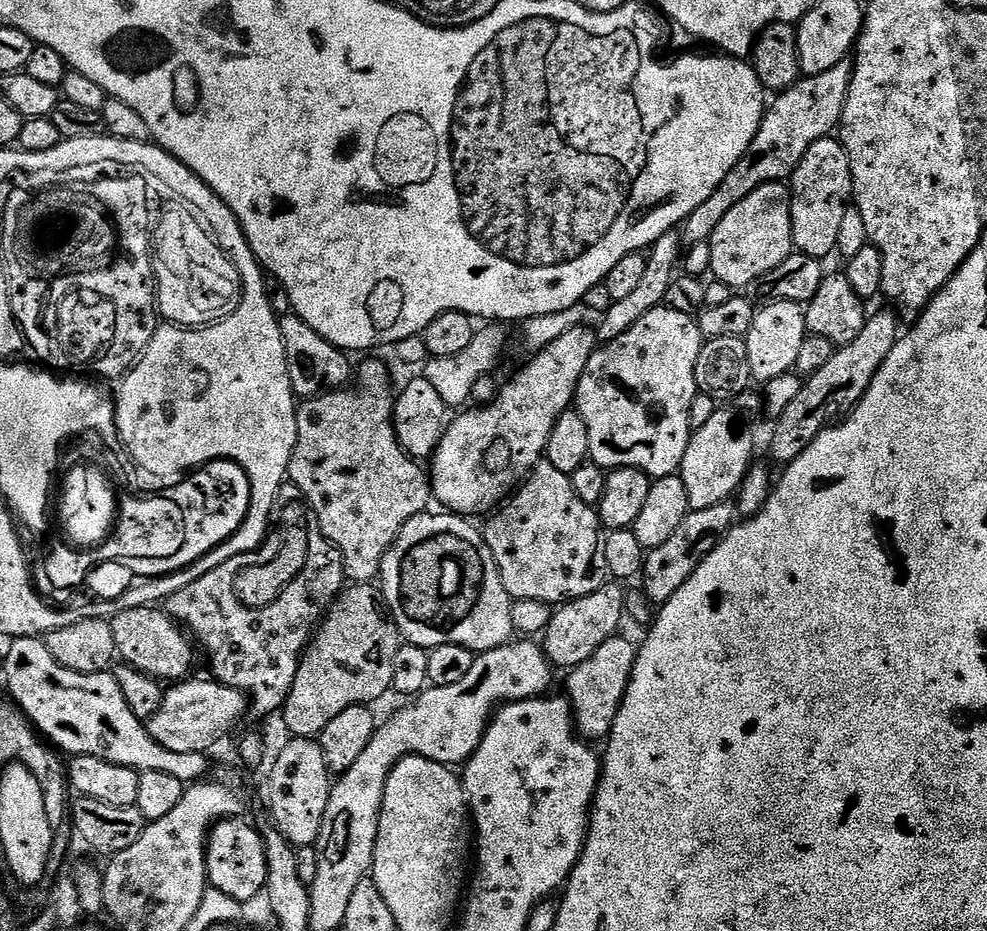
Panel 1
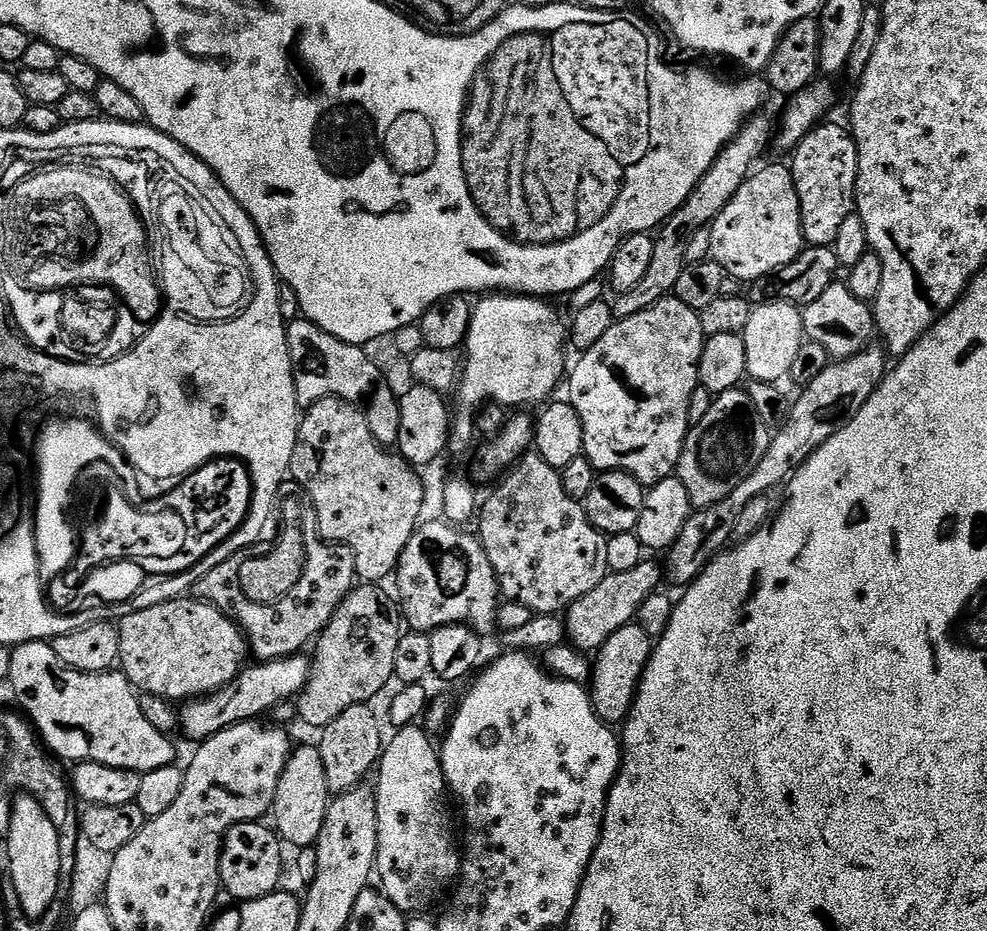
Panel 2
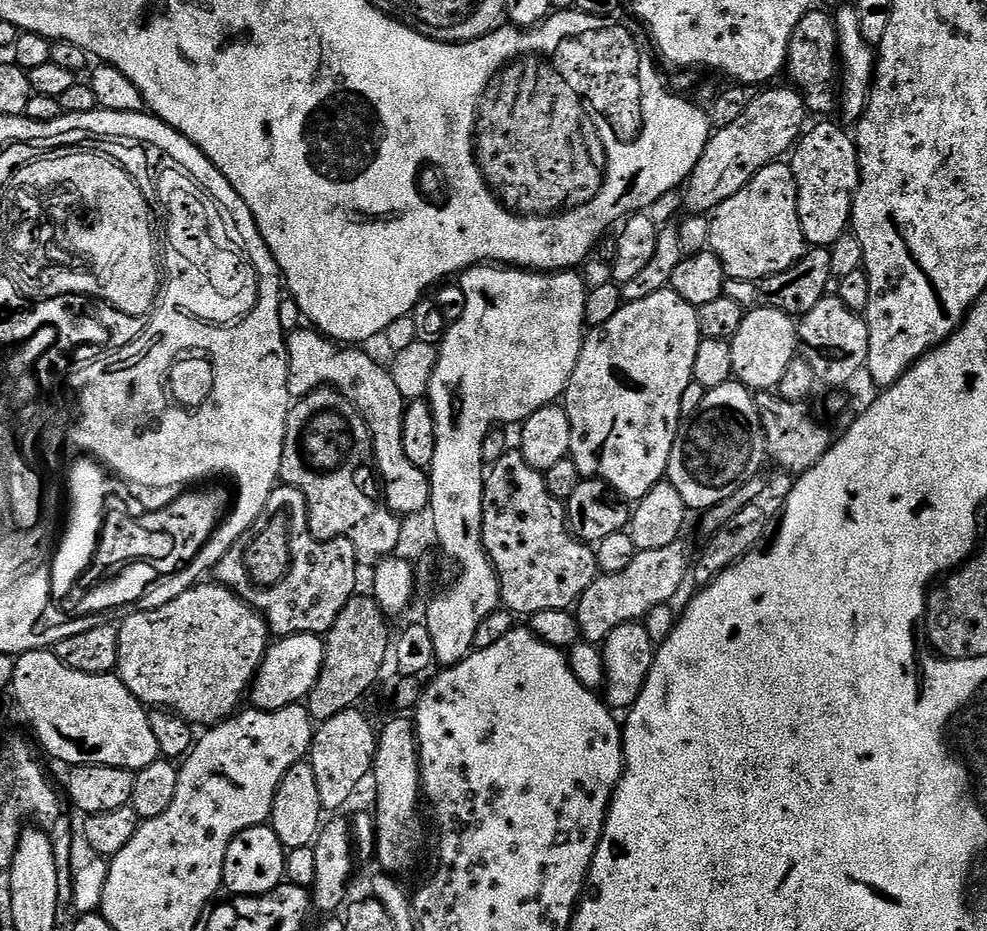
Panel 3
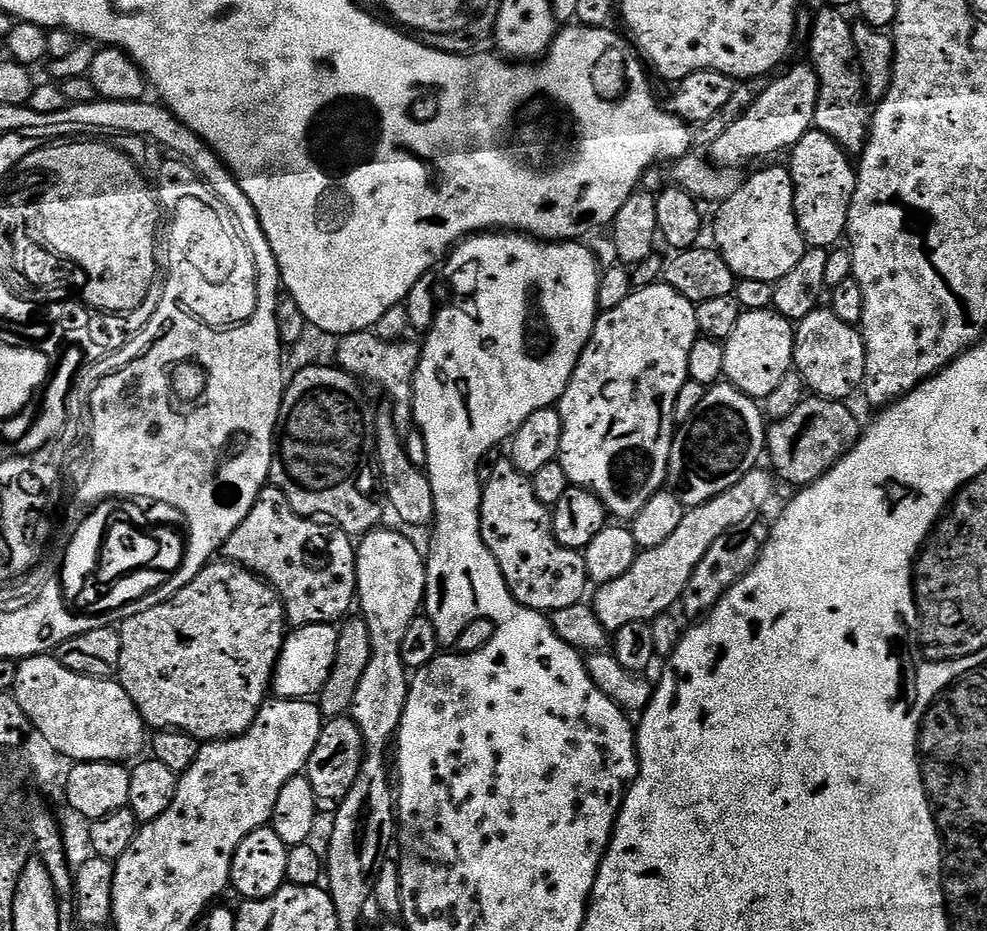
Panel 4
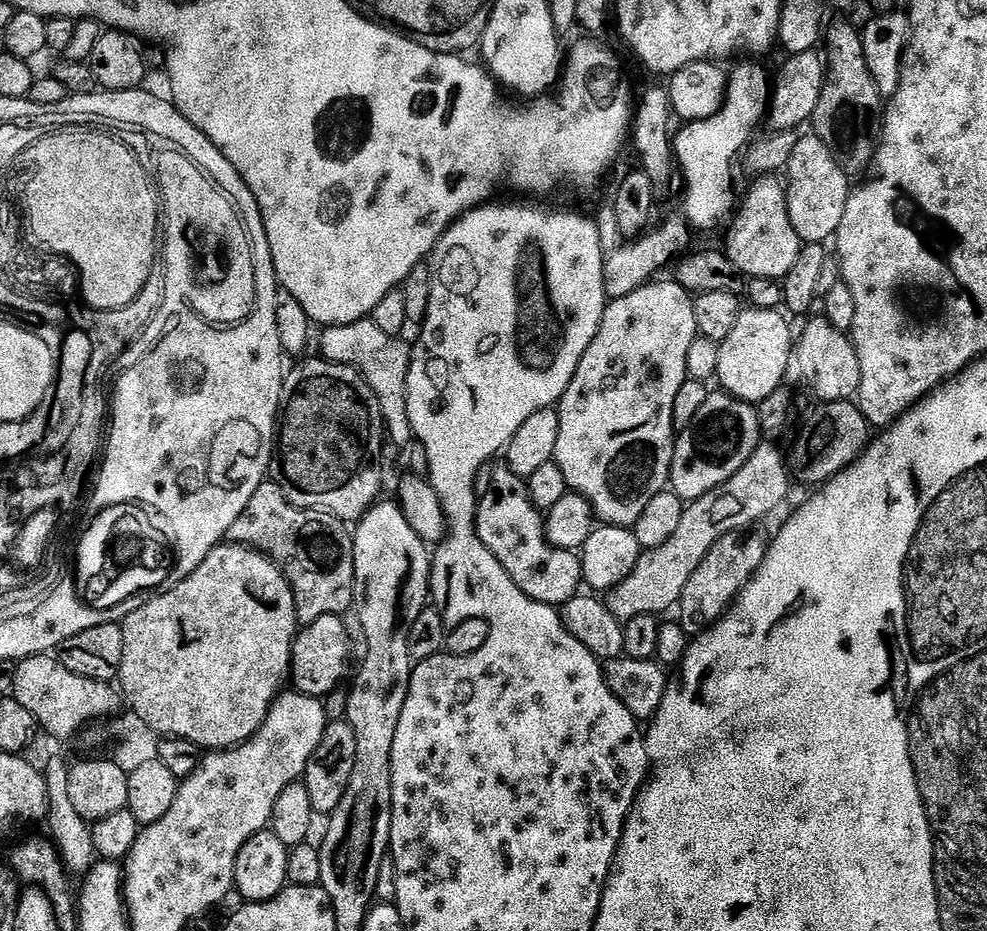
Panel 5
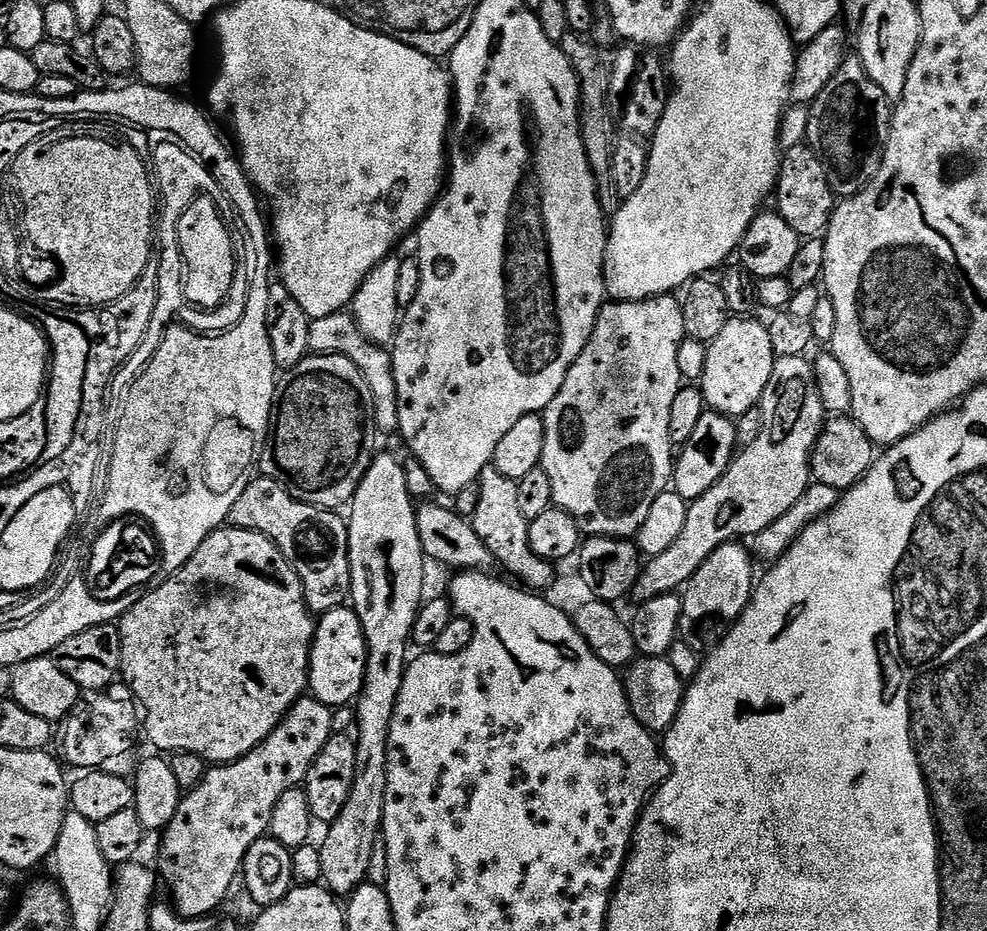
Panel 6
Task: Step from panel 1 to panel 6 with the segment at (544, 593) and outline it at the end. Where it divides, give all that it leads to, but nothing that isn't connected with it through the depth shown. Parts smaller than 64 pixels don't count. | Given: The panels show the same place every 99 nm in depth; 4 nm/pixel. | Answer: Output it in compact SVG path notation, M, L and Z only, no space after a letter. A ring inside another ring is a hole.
M491 466L484 468L478 481L480 493L476 496L476 509L470 515L472 529L482 538L486 550L490 550L493 561L501 564L513 581L536 594L544 594L555 580L556 566L551 560L538 558L530 550L528 541L529 521L522 518L518 507L518 486L515 480L498 474Z

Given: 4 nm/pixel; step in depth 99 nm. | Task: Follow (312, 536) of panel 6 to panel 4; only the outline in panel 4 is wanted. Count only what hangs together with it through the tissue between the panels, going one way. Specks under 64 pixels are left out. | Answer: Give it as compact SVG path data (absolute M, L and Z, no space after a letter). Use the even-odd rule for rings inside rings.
M275 486L261 490L260 499L223 547L235 563L249 568L275 588L284 604L287 623L298 628L340 622L351 613L348 612L351 608L353 611L356 600L356 549L353 537L340 525L298 515L284 499L284 491Z

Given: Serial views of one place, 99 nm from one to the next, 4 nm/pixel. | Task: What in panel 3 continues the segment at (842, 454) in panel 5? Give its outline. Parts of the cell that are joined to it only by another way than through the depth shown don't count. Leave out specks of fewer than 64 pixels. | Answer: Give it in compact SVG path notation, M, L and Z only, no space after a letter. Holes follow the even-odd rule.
M772 390L757 391L755 397L758 418L762 422L764 441L768 447L767 455L771 463L773 460L778 467L799 474L808 472L831 450L834 435L832 436L831 430L807 408L807 403L788 401Z

